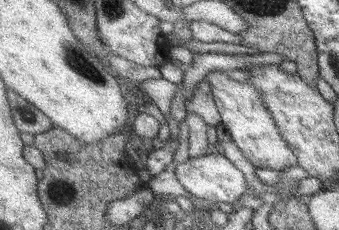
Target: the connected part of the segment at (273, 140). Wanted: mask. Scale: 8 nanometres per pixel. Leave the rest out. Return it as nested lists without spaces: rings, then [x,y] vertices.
[[[215,71],[206,75],[206,80],[212,91],[217,105],[221,122],[232,135],[234,142],[258,169],[271,169],[284,171],[294,166],[299,166],[298,156],[288,140],[282,136],[274,116],[270,114],[264,105],[261,93],[254,89],[250,82],[238,82],[231,80],[224,72]]]

